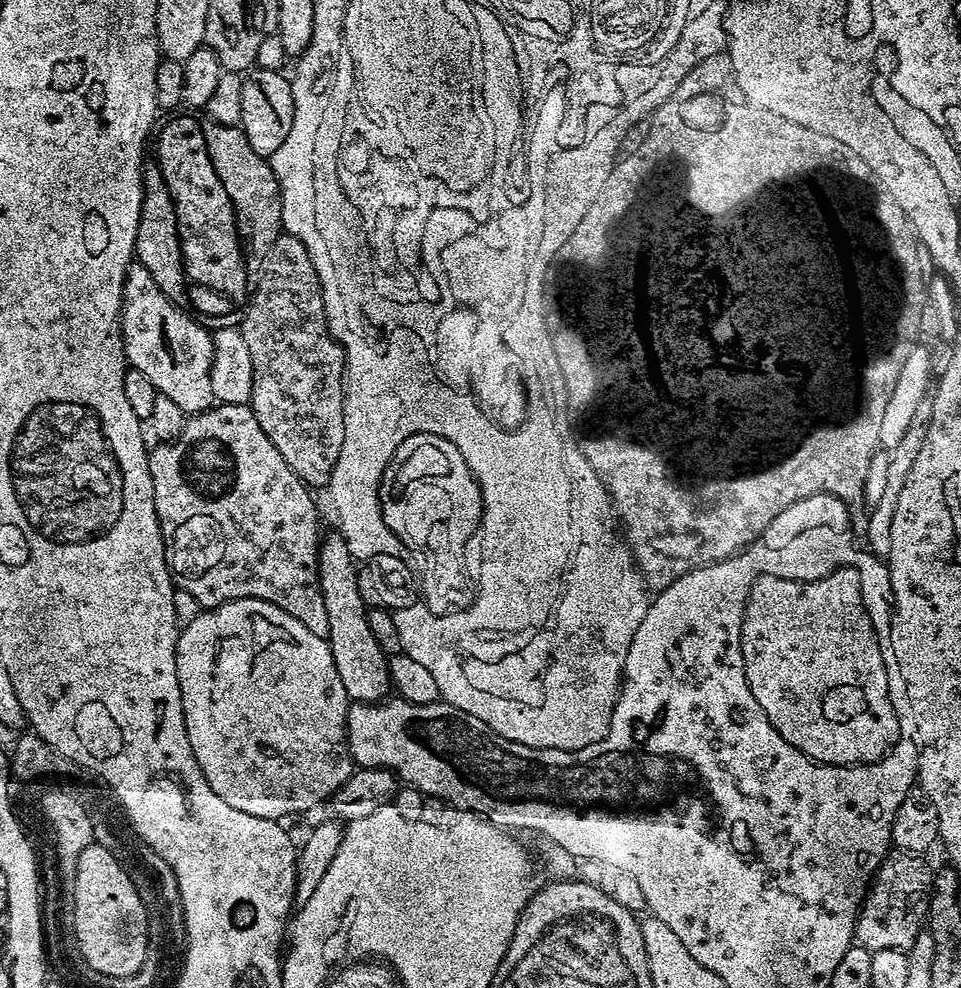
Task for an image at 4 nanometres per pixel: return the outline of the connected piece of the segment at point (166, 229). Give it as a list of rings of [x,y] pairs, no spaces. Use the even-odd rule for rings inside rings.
[[[152,158],[145,159],[144,162],[144,197],[142,198],[142,214],[138,218],[135,259],[142,266],[146,266],[150,278],[154,278],[158,290],[162,290],[162,294],[166,294],[170,302],[174,302],[179,308],[189,307],[188,276],[184,273],[184,259],[178,238],[174,202],[160,173],[160,166]]]

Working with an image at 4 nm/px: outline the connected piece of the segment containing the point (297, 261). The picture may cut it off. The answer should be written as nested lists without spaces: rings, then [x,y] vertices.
[[[287,234],[281,236],[270,246],[269,250],[262,257],[264,265],[260,268],[260,277],[255,277],[254,291],[243,309],[244,321],[239,325],[242,338],[246,338],[246,347],[250,349],[250,362],[254,362],[254,386],[252,387],[252,399],[250,407],[252,413],[258,418],[258,426],[266,430],[266,438],[274,442],[278,449],[278,454],[286,458],[286,466],[298,474],[298,478],[309,486],[327,485],[332,478],[334,464],[338,462],[338,453],[342,451],[342,438],[344,437],[344,347],[337,342],[336,337],[328,330],[328,319],[324,313],[324,303],[322,302],[322,290],[318,282],[318,274],[314,270],[314,262],[310,262],[310,254],[298,238]]]

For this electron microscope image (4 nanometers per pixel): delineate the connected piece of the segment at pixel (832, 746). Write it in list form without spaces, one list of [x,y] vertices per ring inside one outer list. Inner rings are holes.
[[[836,568],[817,580],[758,577],[744,607],[740,645],[750,694],[774,730],[810,759],[820,764],[873,764],[901,740],[901,717],[890,702],[885,649],[878,646],[866,614],[856,568]]]

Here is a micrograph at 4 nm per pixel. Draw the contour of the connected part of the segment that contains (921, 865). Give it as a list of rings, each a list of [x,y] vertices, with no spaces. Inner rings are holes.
[[[889,854],[868,885],[860,913],[856,916],[855,943],[874,953],[878,950],[910,949],[922,931],[932,891],[933,869],[928,869],[920,854]],[[896,855],[896,856],[895,856]]]

